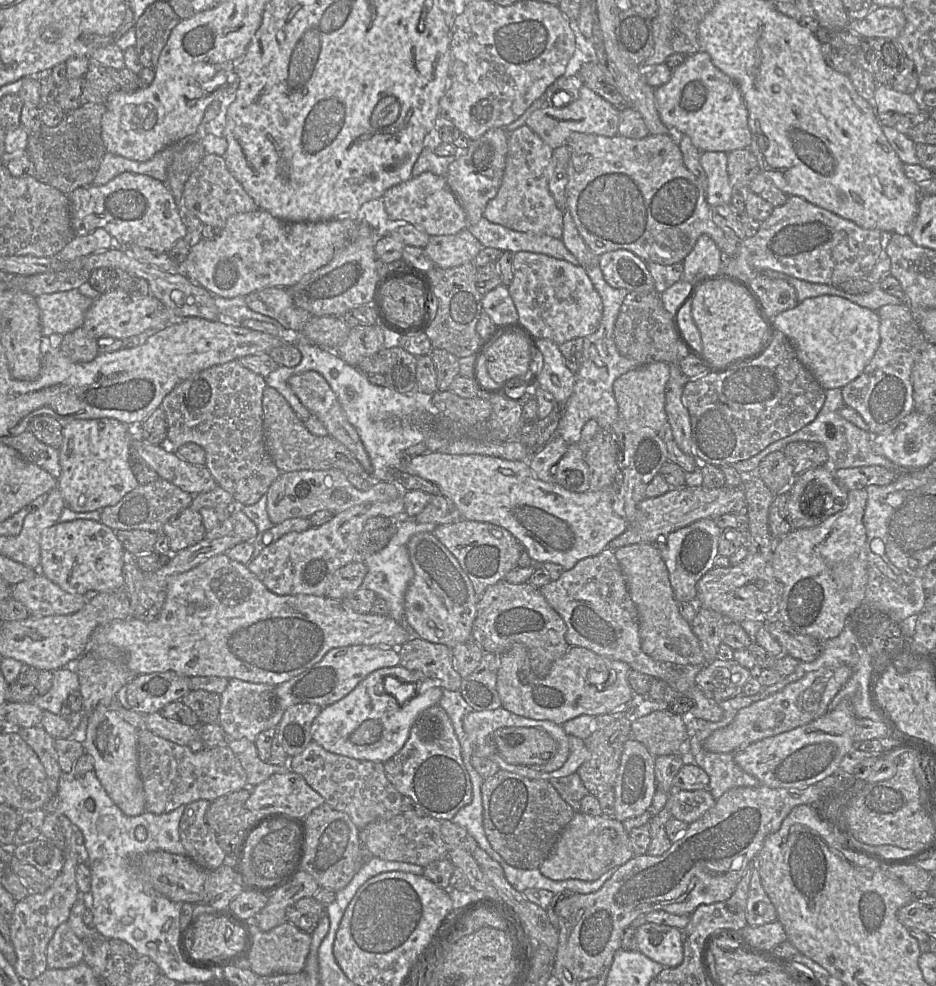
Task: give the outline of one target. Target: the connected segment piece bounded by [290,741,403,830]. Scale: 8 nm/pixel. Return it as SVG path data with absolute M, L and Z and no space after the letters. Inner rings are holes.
M312 741L305 750L290 758L290 768L301 775L307 784L318 792L330 807L346 813L359 830L378 820L388 820L402 813L403 796L388 781L384 764L367 760L358 760L331 753Z

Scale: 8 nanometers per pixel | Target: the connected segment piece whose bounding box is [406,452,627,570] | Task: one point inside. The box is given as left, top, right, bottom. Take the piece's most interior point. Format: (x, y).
(555, 525)

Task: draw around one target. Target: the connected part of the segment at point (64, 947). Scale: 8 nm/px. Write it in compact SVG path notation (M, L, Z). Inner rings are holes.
M68 922L62 923L47 946L48 969L68 969L83 962L83 959L81 939L73 932Z

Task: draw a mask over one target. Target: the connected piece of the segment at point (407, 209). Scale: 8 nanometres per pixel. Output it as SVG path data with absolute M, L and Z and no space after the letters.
M423 172L418 177L389 188L382 196L382 201L389 219L404 221L429 236L453 235L468 227L466 213L446 177L431 172Z

